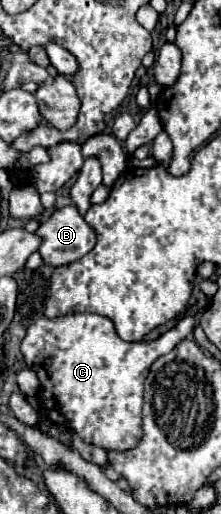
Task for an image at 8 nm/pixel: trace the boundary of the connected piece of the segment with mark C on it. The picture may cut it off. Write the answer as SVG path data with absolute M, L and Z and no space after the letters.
M65 314L65 316L59 316L59 318L47 318L47 316L41 316L39 320L35 320L29 328L27 328L27 334L23 338L23 344L21 344L21 354L25 358L25 364L27 368L31 368L39 382L41 382L41 388L39 388L39 398L41 398L41 412L45 414L47 420L55 422L55 424L63 424L65 428L73 430L85 444L93 444L93 446L99 446L103 450L117 450L117 452L125 452L125 450L131 450L139 444L141 436L143 436L143 428L141 428L141 406L143 406L143 382L149 374L149 366L155 362L155 358L159 358L161 354L167 354L169 350L173 350L177 346L179 340L183 340L187 334L191 334L195 328L195 318L183 318L179 320L179 324L175 328L171 328L169 332L165 332L161 338L153 340L153 342L123 342L119 336L117 336L117 330L113 326L113 320L105 318L105 316L99 316L99 314Z

